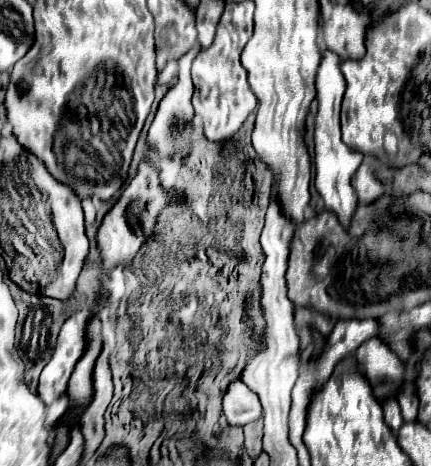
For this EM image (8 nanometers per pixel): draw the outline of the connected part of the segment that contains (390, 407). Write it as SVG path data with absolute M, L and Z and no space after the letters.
M391 397L391 399L387 399L387 401L383 403L383 413L385 413L385 423L387 423L387 427L391 427L391 431L397 435L399 427L403 425L403 419L401 419L399 403L397 403L395 397Z

